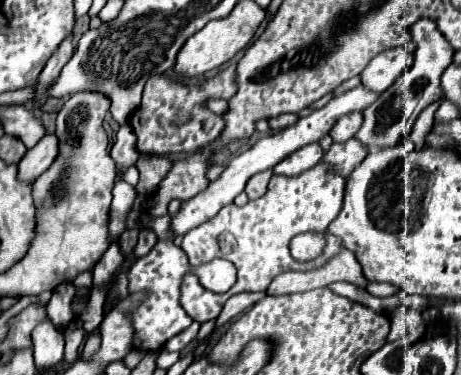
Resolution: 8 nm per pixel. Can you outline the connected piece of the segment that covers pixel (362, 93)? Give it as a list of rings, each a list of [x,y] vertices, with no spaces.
[[[357,86],[355,90],[349,90],[349,92],[345,92],[345,94],[337,96],[337,98],[333,98],[333,100],[331,100],[327,106],[323,106],[321,110],[311,112],[307,118],[299,118],[293,126],[289,126],[289,128],[285,128],[285,130],[279,130],[279,132],[275,132],[275,134],[269,134],[269,136],[259,138],[257,144],[251,146],[247,152],[243,152],[243,154],[231,158],[229,166],[223,170],[223,174],[221,174],[217,180],[209,182],[207,188],[205,188],[203,192],[199,192],[197,196],[193,196],[193,198],[189,198],[189,200],[185,200],[185,202],[181,204],[181,210],[179,210],[175,216],[171,216],[171,224],[169,224],[171,234],[173,234],[173,236],[185,236],[189,230],[193,230],[193,228],[197,228],[199,224],[211,220],[223,206],[231,204],[233,198],[235,198],[239,192],[243,192],[243,188],[245,188],[245,184],[247,184],[247,180],[249,180],[251,176],[255,176],[257,172],[263,172],[263,170],[273,168],[273,166],[279,164],[287,154],[293,154],[295,150],[307,146],[307,144],[311,144],[311,142],[319,142],[325,134],[329,134],[329,130],[333,128],[333,124],[335,124],[335,120],[337,120],[339,116],[343,116],[343,114],[347,114],[347,112],[355,112],[355,110],[365,110],[365,108],[371,106],[375,100],[377,100],[377,94],[375,94],[375,92],[367,92],[363,86]]]

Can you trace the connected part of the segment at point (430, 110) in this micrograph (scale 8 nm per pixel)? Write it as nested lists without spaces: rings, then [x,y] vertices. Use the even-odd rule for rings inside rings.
[[[440,101],[433,102],[419,114],[409,138],[415,144],[415,150],[422,150],[426,135],[431,131],[434,114],[440,106]]]

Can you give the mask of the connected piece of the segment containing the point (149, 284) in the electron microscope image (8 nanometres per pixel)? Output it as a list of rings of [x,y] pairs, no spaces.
[[[159,240],[153,250],[139,258],[131,270],[127,272],[129,278],[129,294],[145,290],[147,296],[141,300],[141,304],[129,312],[131,328],[133,328],[133,346],[143,352],[157,352],[163,348],[163,344],[183,332],[193,320],[179,308],[179,284],[183,280],[183,274],[193,270],[187,264],[187,256],[181,248],[177,248],[171,240]]]

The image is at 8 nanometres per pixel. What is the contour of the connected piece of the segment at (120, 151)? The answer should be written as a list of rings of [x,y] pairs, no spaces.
[[[121,126],[117,132],[117,142],[111,150],[111,158],[115,160],[117,168],[125,172],[125,168],[133,166],[135,160],[139,158],[139,152],[135,148],[135,134],[131,132],[129,126]]]

